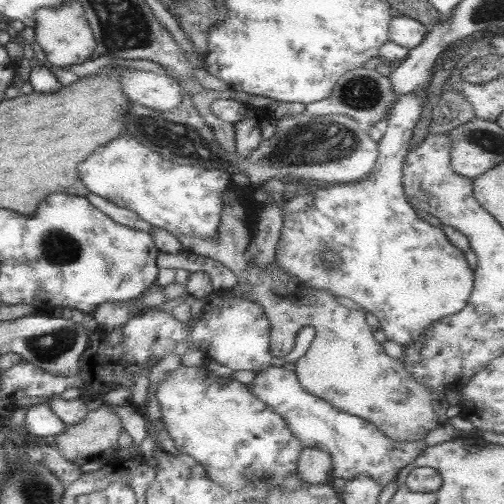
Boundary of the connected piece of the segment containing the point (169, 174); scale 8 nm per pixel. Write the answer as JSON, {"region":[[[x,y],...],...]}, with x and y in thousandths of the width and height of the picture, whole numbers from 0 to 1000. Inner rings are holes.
{"region":[[[250,264],[187,298],[153,329],[153,349],[173,381],[268,421],[298,448],[343,468],[427,474],[440,417],[438,379],[456,357],[450,341],[343,325]]]}

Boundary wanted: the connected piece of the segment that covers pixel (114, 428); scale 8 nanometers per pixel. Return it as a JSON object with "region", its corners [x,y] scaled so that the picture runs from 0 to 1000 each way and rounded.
{"region":[[[200,804],[190,813],[173,815],[169,829],[153,841],[129,843],[129,853],[105,869],[105,881],[121,889],[123,907],[153,927],[196,907],[224,905],[232,887],[232,867],[240,861],[242,845],[236,827],[212,804]]]}

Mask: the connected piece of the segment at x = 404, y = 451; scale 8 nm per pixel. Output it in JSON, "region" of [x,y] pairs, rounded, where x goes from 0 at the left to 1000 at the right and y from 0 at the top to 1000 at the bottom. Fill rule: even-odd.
{"region":[[[558,728],[526,730],[510,740],[502,750],[502,760],[492,764],[504,790],[518,794],[518,800],[530,804],[542,817],[548,817],[563,835],[565,845],[577,855],[577,861],[597,879],[599,887],[627,889],[645,897],[655,907],[655,942],[681,952],[700,952],[708,944],[728,944],[740,956],[748,956],[760,966],[772,960],[786,938],[817,917],[829,903],[843,893],[843,879],[837,871],[827,875],[796,875],[772,871],[768,863],[756,857],[756,851],[740,845],[732,835],[720,833],[708,825],[696,825],[692,819],[677,817],[641,794],[611,782],[591,762],[587,742],[581,736],[569,736]]]}

